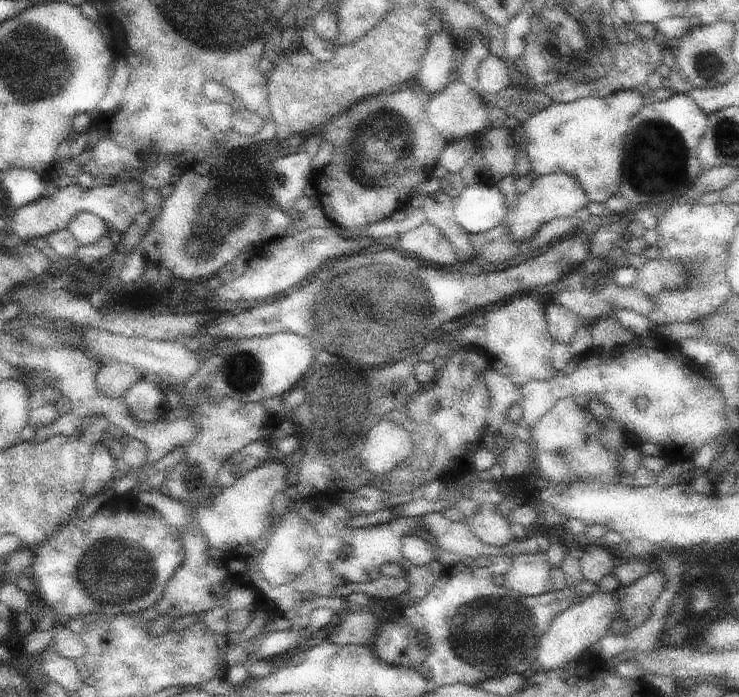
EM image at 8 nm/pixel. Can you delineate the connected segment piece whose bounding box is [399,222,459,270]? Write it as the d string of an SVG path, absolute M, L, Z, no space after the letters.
M425 222L421 228L409 230L399 238L399 246L407 252L415 252L415 254L423 254L423 258L439 268L455 268L457 256L455 250L451 246L451 242L437 230L435 224Z

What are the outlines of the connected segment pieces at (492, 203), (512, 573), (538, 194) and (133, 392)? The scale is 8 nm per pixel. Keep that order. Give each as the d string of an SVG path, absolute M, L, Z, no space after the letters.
M477 182L473 186L467 186L457 200L453 202L453 220L465 230L467 234L483 234L499 226L505 218L505 206L503 206L503 196L497 186L485 186L483 182Z
M509 554L509 558L513 564L505 574L505 588L533 598L551 592L551 564L545 554Z
M559 172L559 174L551 174L551 176L539 176L533 180L533 186L519 194L517 196L517 206L511 214L511 242L519 248L523 246L523 242L531 242L533 236L537 234L537 230L553 220L553 218L559 218L559 216L569 216L575 220L575 214L585 208L589 204L589 196L585 194L583 186L577 182L577 178L573 178L573 174L565 174L565 172Z
M141 380L133 384L121 400L129 406L129 412L145 424L155 424L161 422L163 416L169 416L169 408L165 404L167 398L153 380Z

